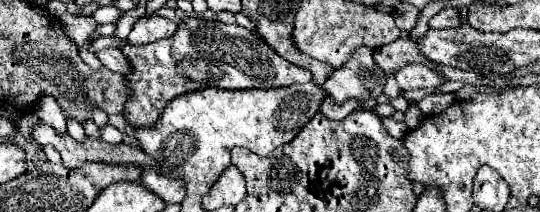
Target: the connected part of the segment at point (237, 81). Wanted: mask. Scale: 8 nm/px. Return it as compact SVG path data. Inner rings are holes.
M200 17L184 19L176 35L170 39L160 39L144 47L128 45L122 53L132 63L132 73L126 75L130 83L130 99L124 111L124 117L132 127L152 125L172 97L198 87L274 89L312 81L308 69L296 69L296 65L284 61L266 41L248 29Z

